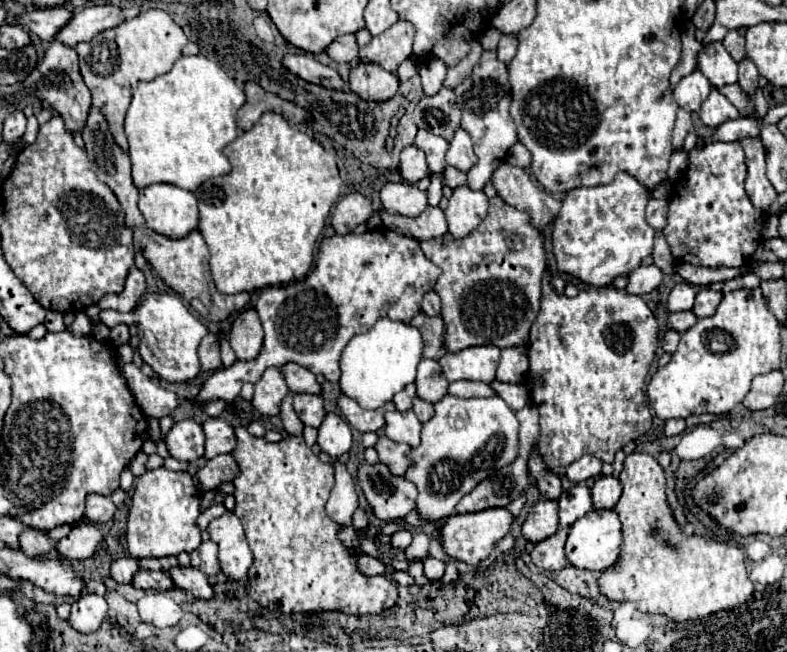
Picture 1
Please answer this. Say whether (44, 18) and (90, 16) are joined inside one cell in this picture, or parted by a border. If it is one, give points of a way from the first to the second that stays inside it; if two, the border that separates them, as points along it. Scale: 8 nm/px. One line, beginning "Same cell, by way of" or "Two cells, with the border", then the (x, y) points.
Two cells, with the border (54, 40), (55, 35), (63, 27), (65, 27), (65, 25), (73, 18), (74, 10)

